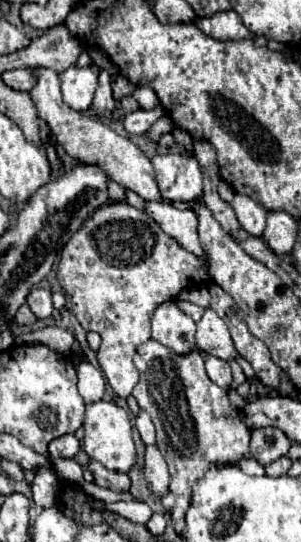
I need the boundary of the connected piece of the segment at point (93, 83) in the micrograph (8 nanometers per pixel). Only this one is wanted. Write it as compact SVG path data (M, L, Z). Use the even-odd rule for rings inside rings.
M73 65L63 73L59 73L59 79L63 101L75 111L85 111L93 101L93 93L97 87L97 73Z

